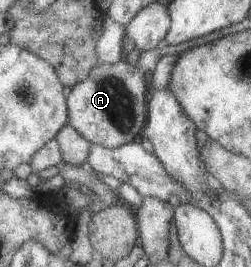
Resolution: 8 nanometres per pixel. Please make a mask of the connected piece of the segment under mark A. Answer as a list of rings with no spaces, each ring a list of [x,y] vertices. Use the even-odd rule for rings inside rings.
[[[124,58],[113,64],[99,63],[82,80],[66,89],[67,123],[90,144],[108,148],[127,144],[140,137],[146,119],[144,71]]]

